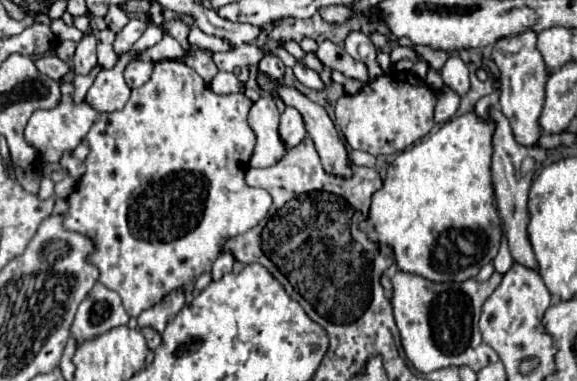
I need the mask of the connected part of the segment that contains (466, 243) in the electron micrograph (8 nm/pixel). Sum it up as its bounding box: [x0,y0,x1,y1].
[359,112,501,282]

